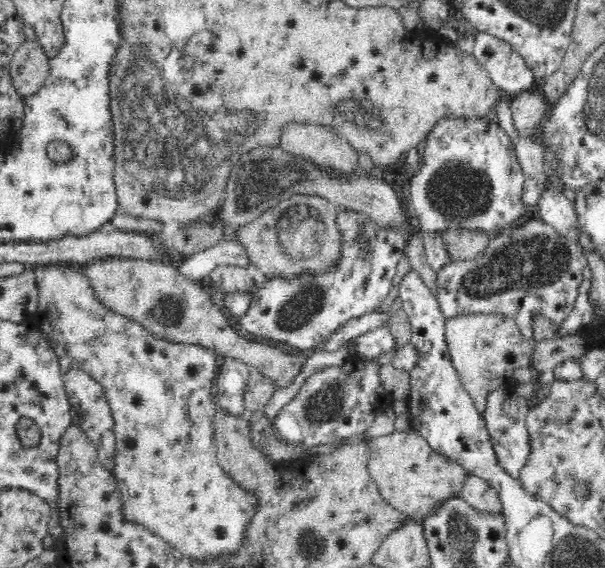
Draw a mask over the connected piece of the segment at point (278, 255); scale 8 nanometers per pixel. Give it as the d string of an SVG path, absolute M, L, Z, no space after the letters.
M293 195L282 201L276 207L269 209L263 216L255 219L240 231L237 231L237 241L247 249L251 265L256 266L268 277L286 277L293 279L305 272L325 273L331 265L337 265L341 253L341 235L336 226L338 208L330 201L315 195Z

